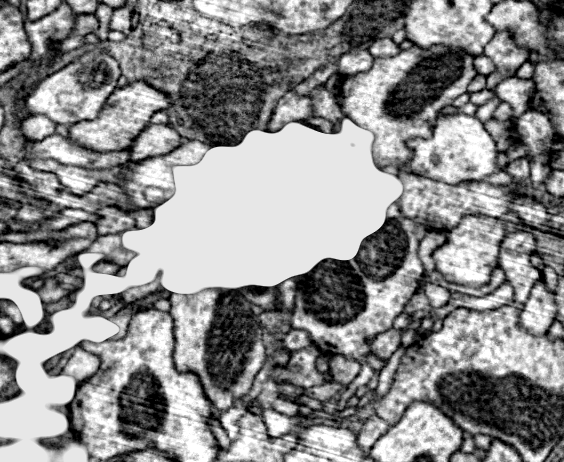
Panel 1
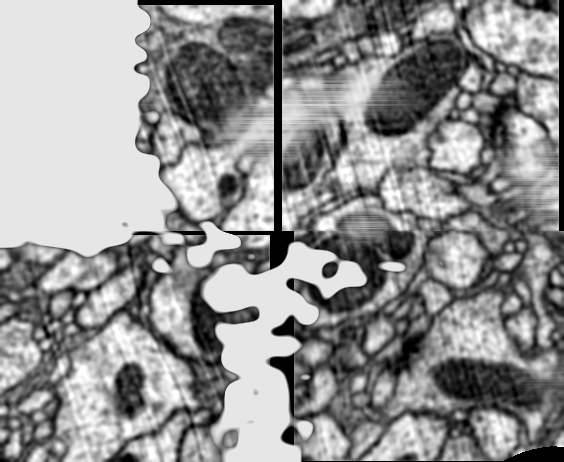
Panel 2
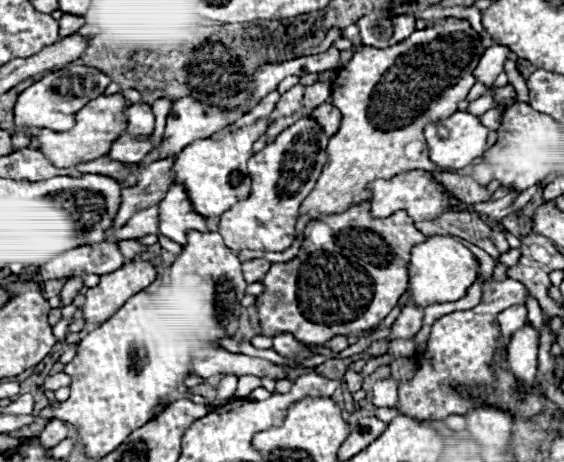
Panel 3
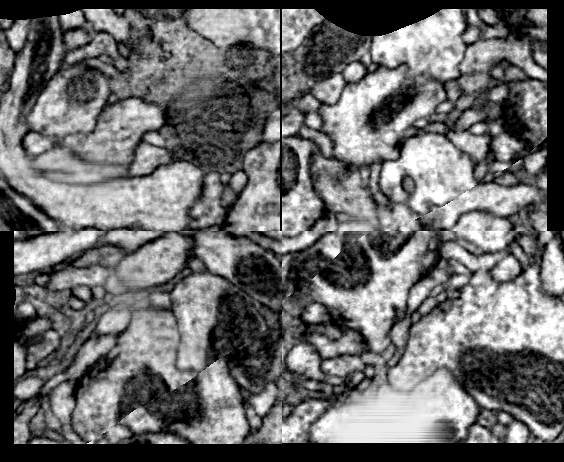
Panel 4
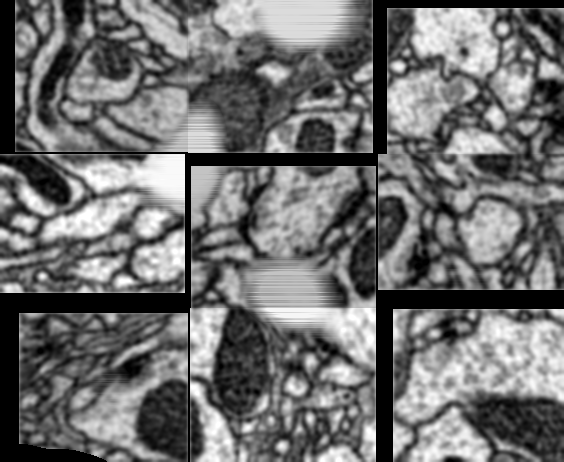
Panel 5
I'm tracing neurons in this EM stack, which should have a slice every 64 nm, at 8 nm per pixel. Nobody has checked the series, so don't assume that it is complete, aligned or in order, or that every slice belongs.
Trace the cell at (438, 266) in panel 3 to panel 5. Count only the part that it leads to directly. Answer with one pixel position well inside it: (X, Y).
(490, 235)

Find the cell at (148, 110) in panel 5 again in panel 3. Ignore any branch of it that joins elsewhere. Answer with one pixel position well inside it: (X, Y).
(99, 125)

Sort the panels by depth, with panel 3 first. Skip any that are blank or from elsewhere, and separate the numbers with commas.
3, 2, 1, 4, 5

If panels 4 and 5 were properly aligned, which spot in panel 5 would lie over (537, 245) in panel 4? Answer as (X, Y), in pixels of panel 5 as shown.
(524, 266)

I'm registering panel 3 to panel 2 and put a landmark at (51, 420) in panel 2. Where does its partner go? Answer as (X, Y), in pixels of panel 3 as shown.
(64, 404)

